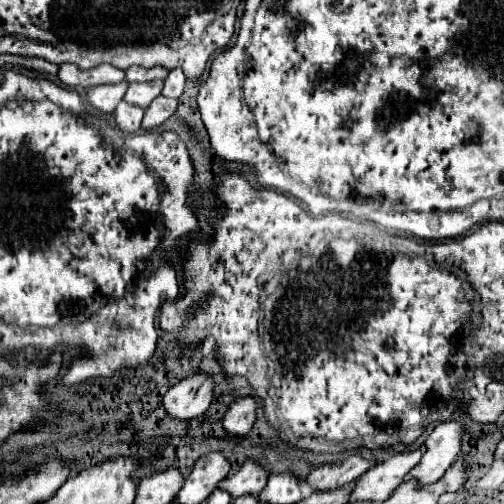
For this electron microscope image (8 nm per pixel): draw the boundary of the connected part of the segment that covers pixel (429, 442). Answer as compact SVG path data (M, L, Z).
M458 421L438 423L424 441L426 453L422 455L420 463L408 473L408 479L414 479L418 487L438 481L446 473L446 469L458 459L462 435L464 431Z

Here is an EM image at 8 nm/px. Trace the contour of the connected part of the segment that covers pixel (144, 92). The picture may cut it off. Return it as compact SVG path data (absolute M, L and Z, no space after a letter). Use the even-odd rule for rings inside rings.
M148 81L148 83L132 83L124 95L124 101L130 105L138 105L146 109L152 99L156 99L162 91L162 81Z

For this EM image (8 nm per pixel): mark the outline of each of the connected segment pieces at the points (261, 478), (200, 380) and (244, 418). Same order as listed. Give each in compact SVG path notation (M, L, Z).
M246 461L242 465L242 469L238 469L234 475L226 477L224 481L220 481L220 489L226 491L232 499L238 497L246 497L246 495L258 495L264 485L266 485L268 473L254 461Z
M196 373L192 377L186 377L180 385L172 387L162 397L164 411L178 421L198 419L210 407L212 393L214 393L212 379L202 373Z
M242 397L242 399L236 399L236 403L230 405L230 409L226 411L226 417L222 421L224 425L224 431L228 437L244 437L252 425L254 425L254 419L256 419L256 401L254 397Z

